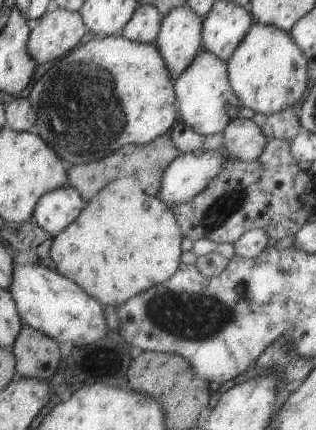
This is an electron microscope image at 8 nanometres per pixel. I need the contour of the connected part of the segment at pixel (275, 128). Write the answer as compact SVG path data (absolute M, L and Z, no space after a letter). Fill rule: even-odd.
M288 107L274 114L265 115L254 113L251 118L264 136L270 139L284 139L289 141L300 131L297 108Z

